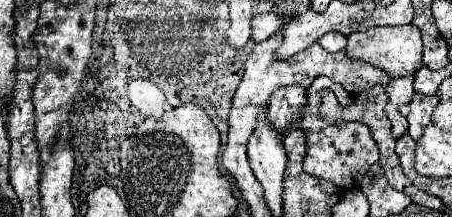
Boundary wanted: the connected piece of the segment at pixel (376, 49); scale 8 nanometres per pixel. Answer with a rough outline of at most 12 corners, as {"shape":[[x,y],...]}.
{"shape":[[414,25],[352,33],[354,59],[406,77],[422,65]]}

